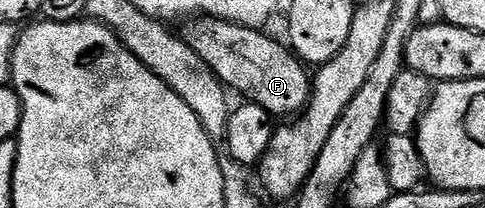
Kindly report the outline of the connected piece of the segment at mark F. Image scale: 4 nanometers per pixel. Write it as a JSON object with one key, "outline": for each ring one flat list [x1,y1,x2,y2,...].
{"outline":[[194,17,186,25,181,38,211,67,223,87,239,91,243,100,260,105,271,117,294,117,305,111,312,94,312,75,285,42,277,43,265,30,223,19]]}

